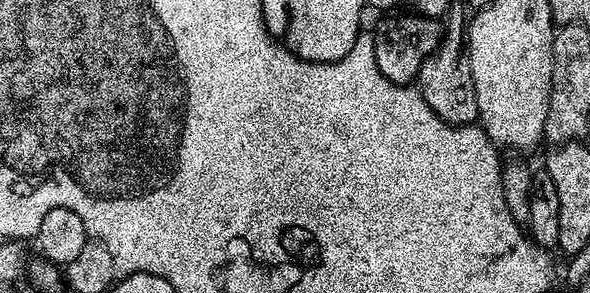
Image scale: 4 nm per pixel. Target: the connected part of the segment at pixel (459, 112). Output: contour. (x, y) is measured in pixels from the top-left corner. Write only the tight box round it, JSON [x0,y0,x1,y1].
[416,16,478,126]

